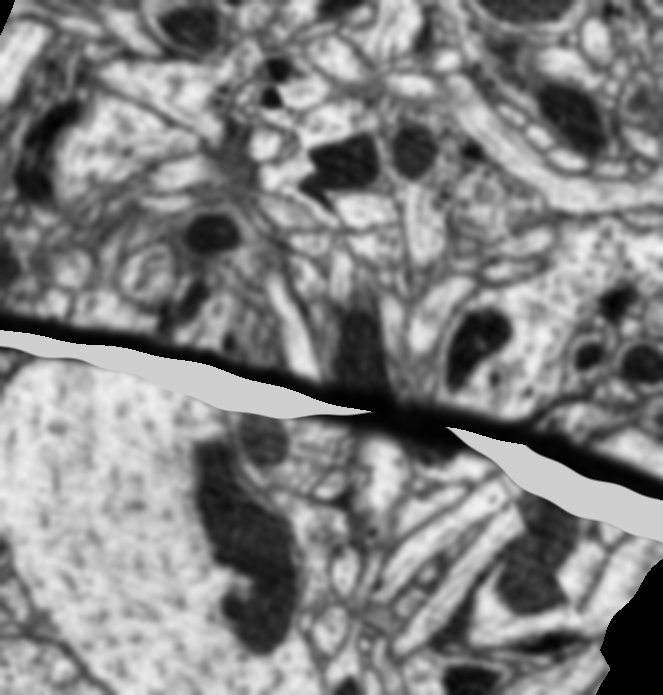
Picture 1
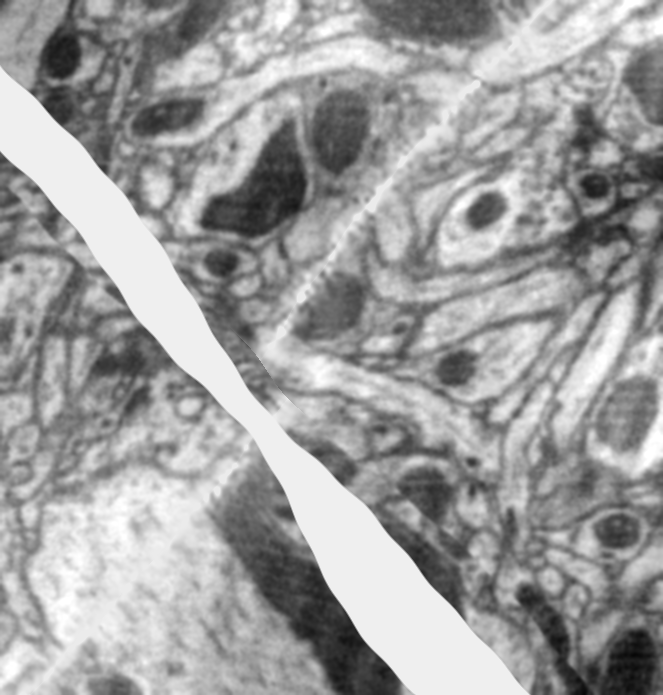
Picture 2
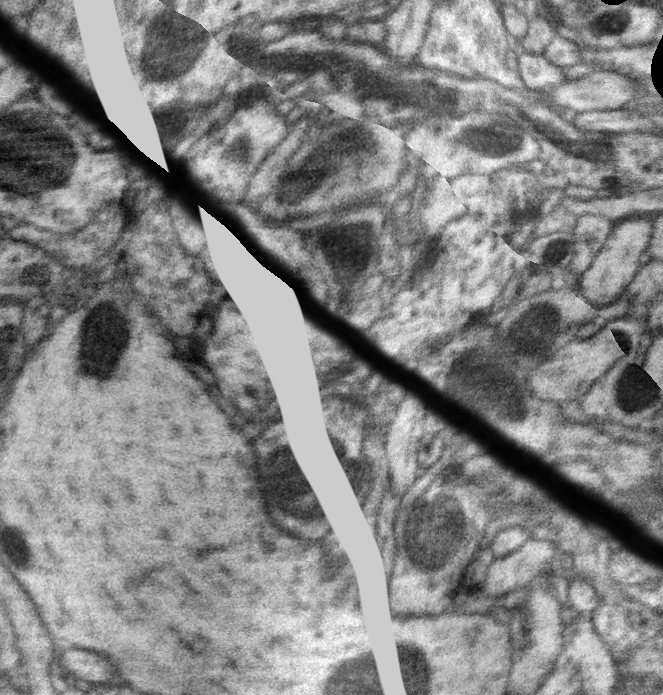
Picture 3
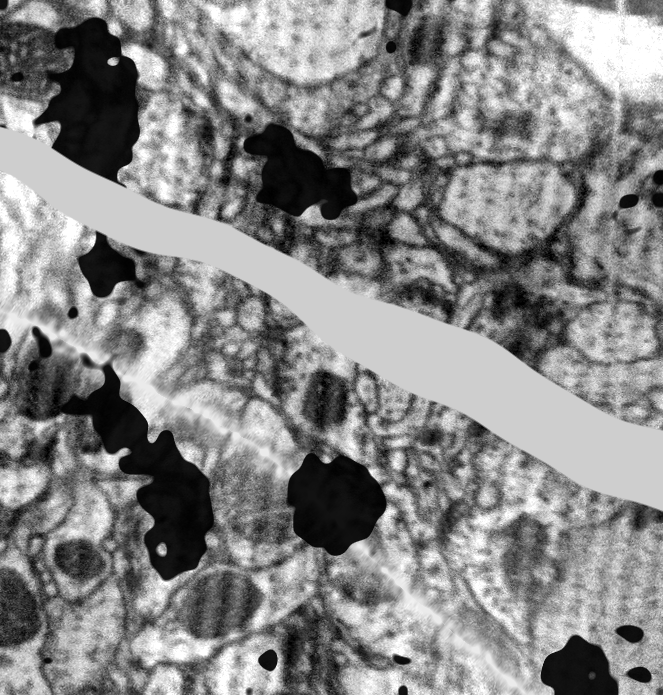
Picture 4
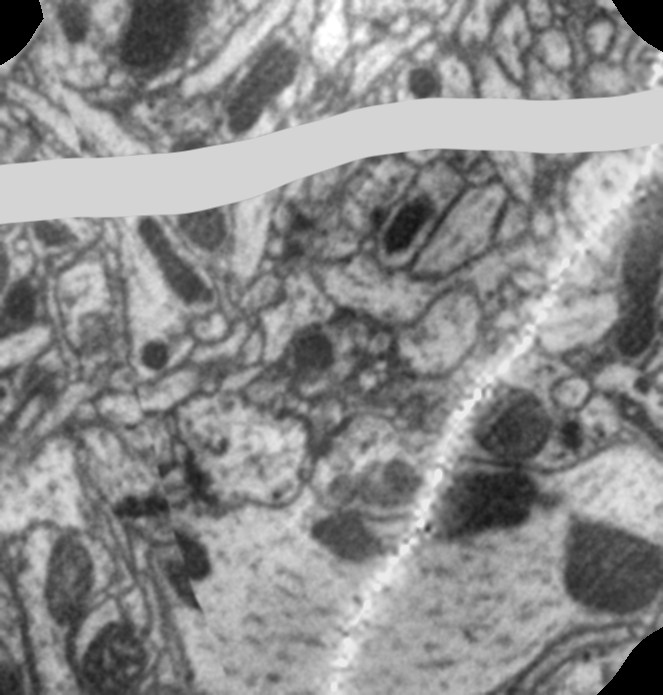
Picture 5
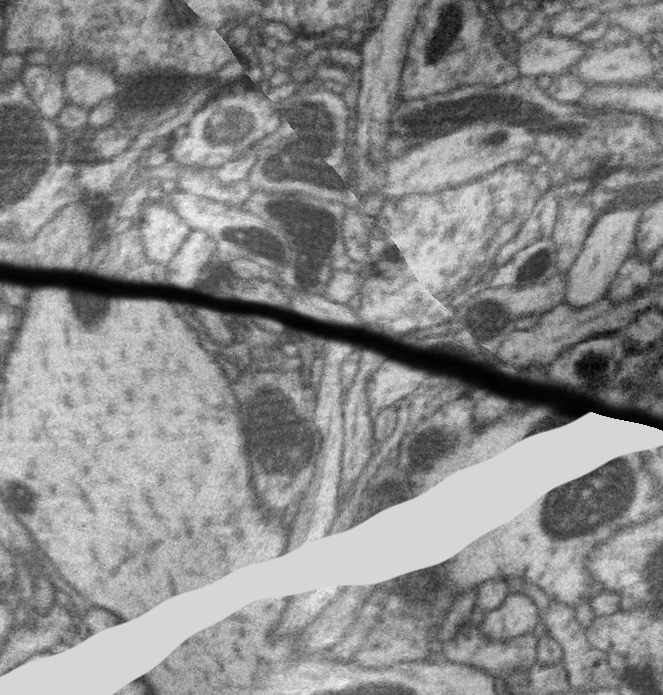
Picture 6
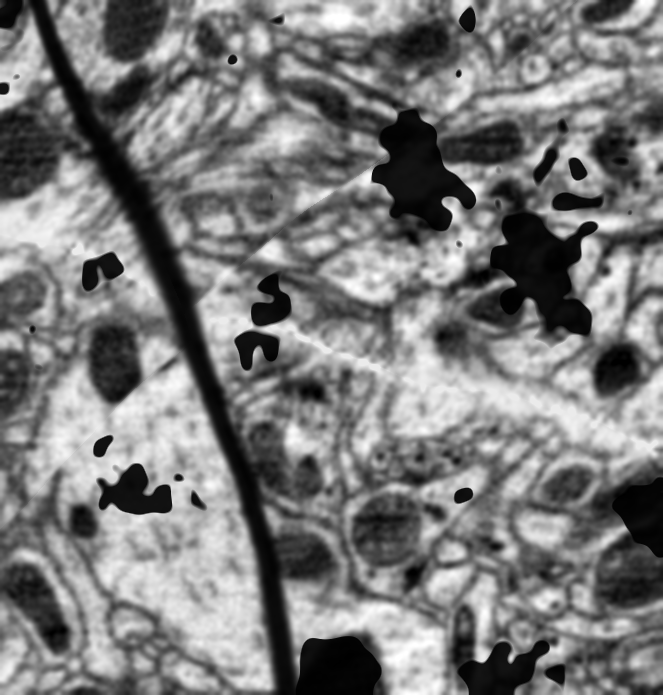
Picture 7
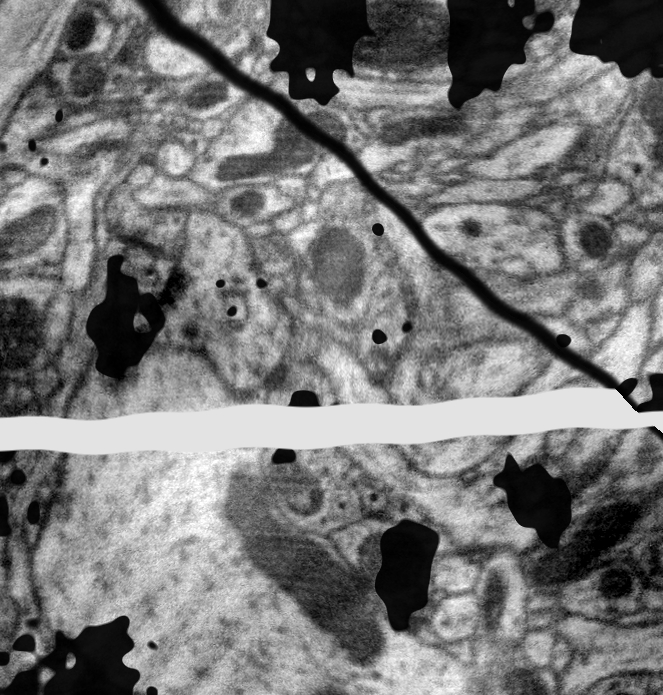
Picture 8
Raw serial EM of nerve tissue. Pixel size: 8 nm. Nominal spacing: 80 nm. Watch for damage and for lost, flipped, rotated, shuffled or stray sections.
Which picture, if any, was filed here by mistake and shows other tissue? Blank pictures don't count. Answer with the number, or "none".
4

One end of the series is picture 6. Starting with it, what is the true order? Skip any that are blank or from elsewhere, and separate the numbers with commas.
6, 3, 7, 5, 8, 2, 1

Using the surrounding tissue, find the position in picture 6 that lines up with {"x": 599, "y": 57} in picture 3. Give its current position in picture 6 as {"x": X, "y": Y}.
{"x": 600, "y": 19}

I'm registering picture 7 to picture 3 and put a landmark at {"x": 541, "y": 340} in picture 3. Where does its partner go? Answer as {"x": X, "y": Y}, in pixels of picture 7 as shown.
{"x": 515, "y": 319}

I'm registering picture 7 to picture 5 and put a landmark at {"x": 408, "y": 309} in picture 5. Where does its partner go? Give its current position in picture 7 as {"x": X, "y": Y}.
{"x": 418, "y": 366}

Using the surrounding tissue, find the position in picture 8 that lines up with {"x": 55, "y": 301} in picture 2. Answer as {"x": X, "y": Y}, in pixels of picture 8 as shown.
{"x": 86, "y": 207}

